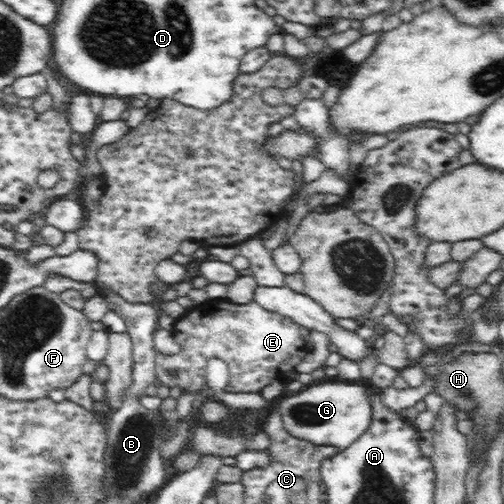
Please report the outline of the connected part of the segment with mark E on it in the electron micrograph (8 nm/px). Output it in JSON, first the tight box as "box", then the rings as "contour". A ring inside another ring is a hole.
{"box":[155,300,310,394],"contour":[[[208,300],[175,319],[171,333],[181,350],[165,354],[155,348],[155,375],[159,385],[169,389],[180,388],[186,394],[204,394],[208,388],[205,371],[215,365],[215,359],[223,360],[225,370],[230,372],[231,379],[226,382],[225,391],[260,392],[271,380],[288,381],[286,374],[295,370],[295,366],[310,352],[304,345],[302,327],[298,323],[252,301],[236,304],[230,300]],[[170,366],[180,370],[176,378],[166,376],[166,368]]]}

